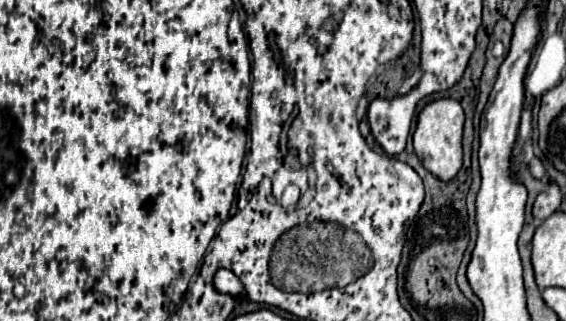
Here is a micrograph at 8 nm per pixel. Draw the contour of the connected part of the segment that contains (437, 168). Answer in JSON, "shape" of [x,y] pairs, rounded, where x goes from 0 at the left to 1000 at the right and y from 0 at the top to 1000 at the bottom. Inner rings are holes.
{"shape":[[[777,308],[756,321],[739,358],[739,389],[731,408],[731,470],[742,489],[746,514],[784,570],[799,564],[816,520],[816,402],[820,346],[806,308]]]}

